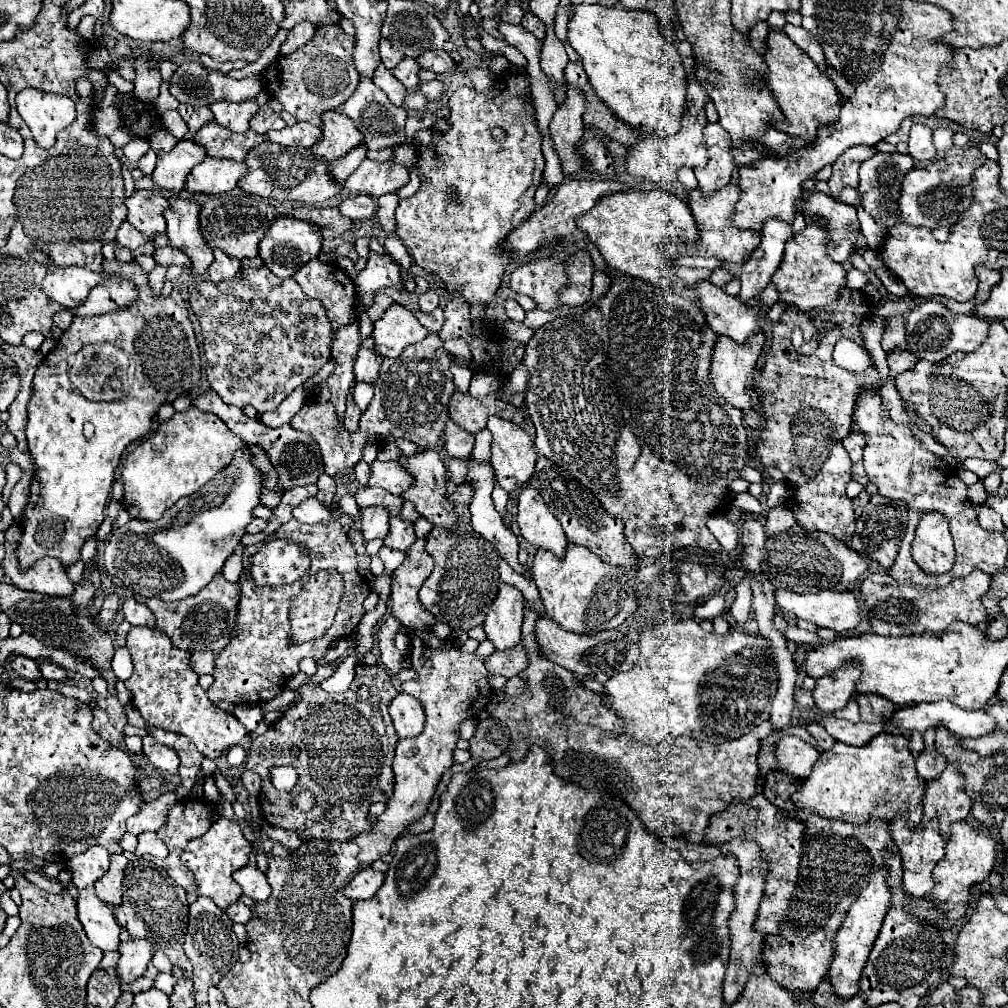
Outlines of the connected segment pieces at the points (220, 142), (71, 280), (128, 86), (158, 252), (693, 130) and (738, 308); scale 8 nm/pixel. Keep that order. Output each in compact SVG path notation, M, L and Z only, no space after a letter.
M215 121L205 125L197 135L195 143L203 145L207 149L209 157L215 159L233 159L233 161L245 161L245 155L251 147L263 143L265 137L257 135L255 131L247 133L233 133L229 129L223 129Z
M73 265L49 273L43 279L43 291L61 305L81 305L89 291L101 283L103 281L99 281L99 273Z
M114 70L108 74L108 82L114 85L119 93L131 93L134 89L134 83L124 80L116 71L117 70Z
M163 247L163 249L155 249L153 253L153 259L157 265L161 267L171 267L171 265L189 265L189 257L177 249L171 249L171 247Z
M691 81L687 87L687 109L683 113L683 125L677 135L673 137L643 137L637 145L627 149L625 157L625 171L639 181L651 181L659 187L667 187L677 183L677 173L683 167L695 169L707 165L707 151L703 149L703 129L707 125L705 105L709 103L707 91L701 87L699 81Z
M699 281L695 285L695 297L699 301L699 309L703 309L707 325L717 335L731 337L741 345L759 329L755 327L755 321L761 313L759 307L743 305L737 297L725 295L713 283Z

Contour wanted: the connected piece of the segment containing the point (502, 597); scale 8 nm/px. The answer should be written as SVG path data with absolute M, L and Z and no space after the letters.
M501 585L497 599L493 601L483 629L495 651L505 651L521 641L523 625L523 595L511 585Z

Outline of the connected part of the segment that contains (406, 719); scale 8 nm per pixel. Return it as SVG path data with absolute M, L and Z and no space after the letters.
M399 693L391 701L389 715L393 717L393 727L399 735L399 739L419 735L423 729L423 723L425 723L425 713L423 713L421 703L407 693Z

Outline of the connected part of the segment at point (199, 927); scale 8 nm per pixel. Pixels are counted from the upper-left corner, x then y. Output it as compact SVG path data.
M197 897L197 901L189 907L189 927L185 935L185 955L193 965L193 987L197 1003L205 1003L209 987L215 987L221 977L225 977L233 969L239 959L237 949L239 941L233 933L233 923L229 921L227 913L215 907L211 899Z

